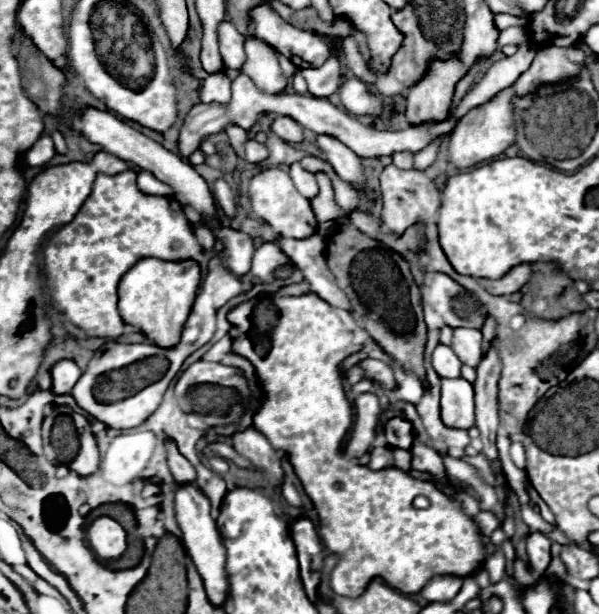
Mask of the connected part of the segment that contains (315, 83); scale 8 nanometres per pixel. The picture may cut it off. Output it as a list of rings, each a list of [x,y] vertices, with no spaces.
[[[333,37],[331,57],[319,69],[301,69],[307,81],[307,89],[313,97],[329,97],[341,87],[341,63],[339,63],[341,37]]]

